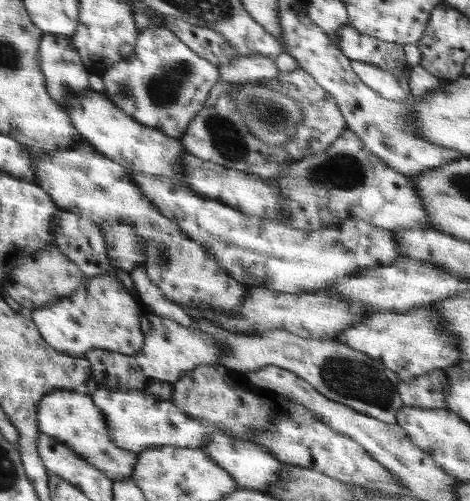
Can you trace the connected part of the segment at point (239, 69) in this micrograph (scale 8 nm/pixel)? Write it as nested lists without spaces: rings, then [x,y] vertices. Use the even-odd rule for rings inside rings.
[[[264,55],[238,56],[227,65],[218,65],[221,81],[230,83],[270,81],[281,73],[274,58]]]

